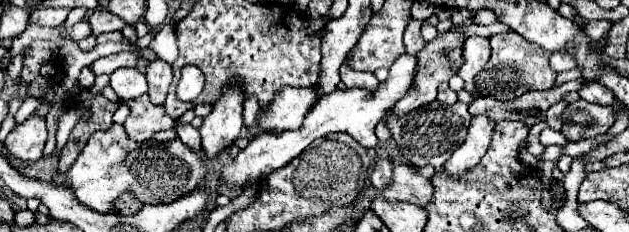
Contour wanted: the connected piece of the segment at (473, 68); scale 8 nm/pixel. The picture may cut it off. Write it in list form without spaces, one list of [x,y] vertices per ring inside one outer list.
[[[482,35],[468,37],[464,43],[464,53],[466,53],[466,61],[458,71],[458,75],[466,81],[466,91],[474,95],[474,75],[486,65],[490,57],[490,39]]]

